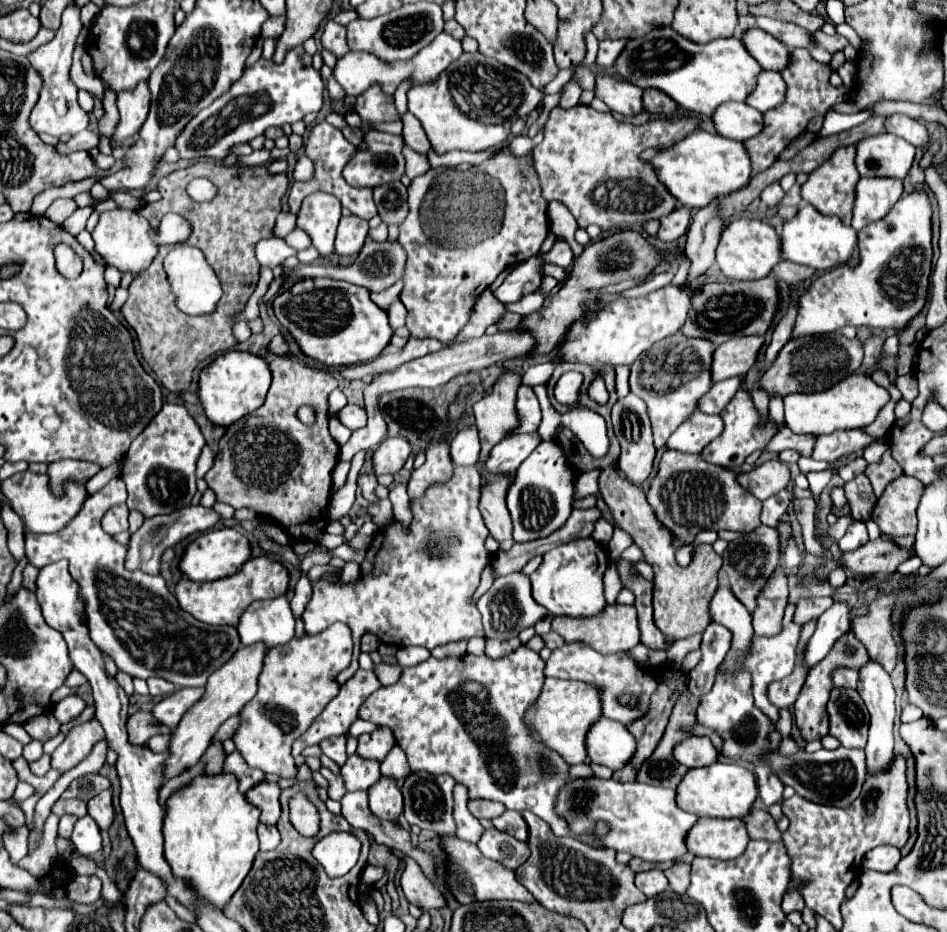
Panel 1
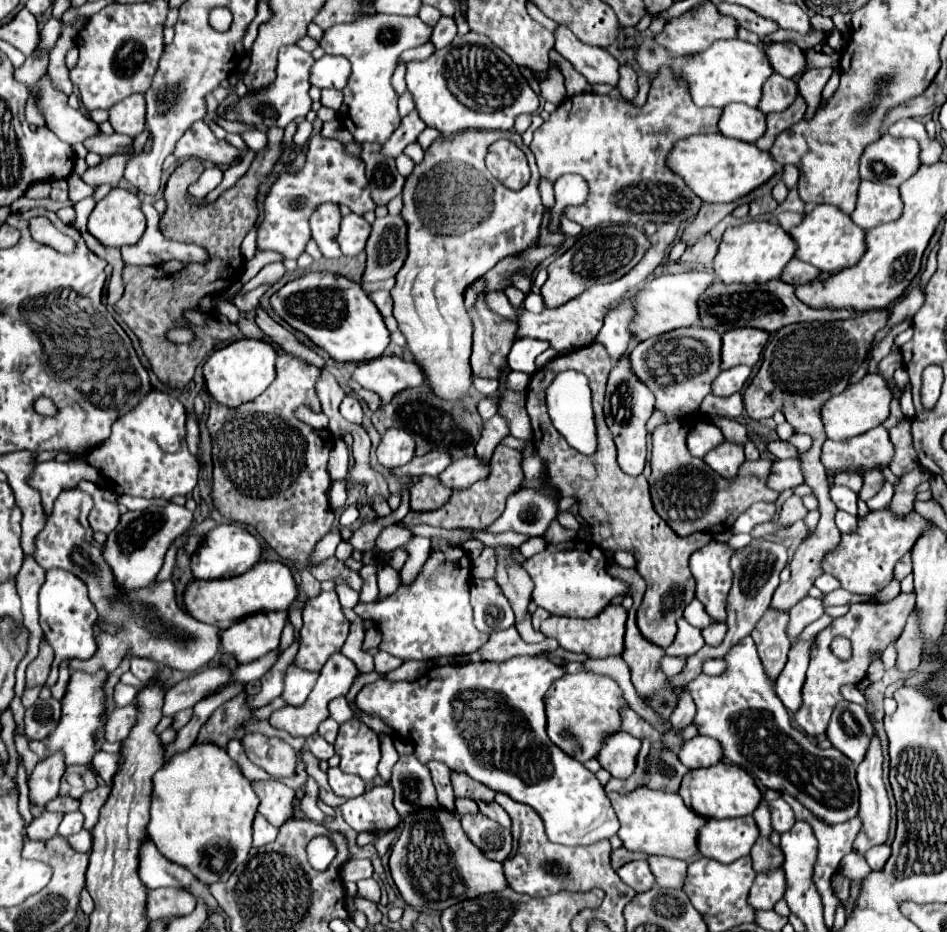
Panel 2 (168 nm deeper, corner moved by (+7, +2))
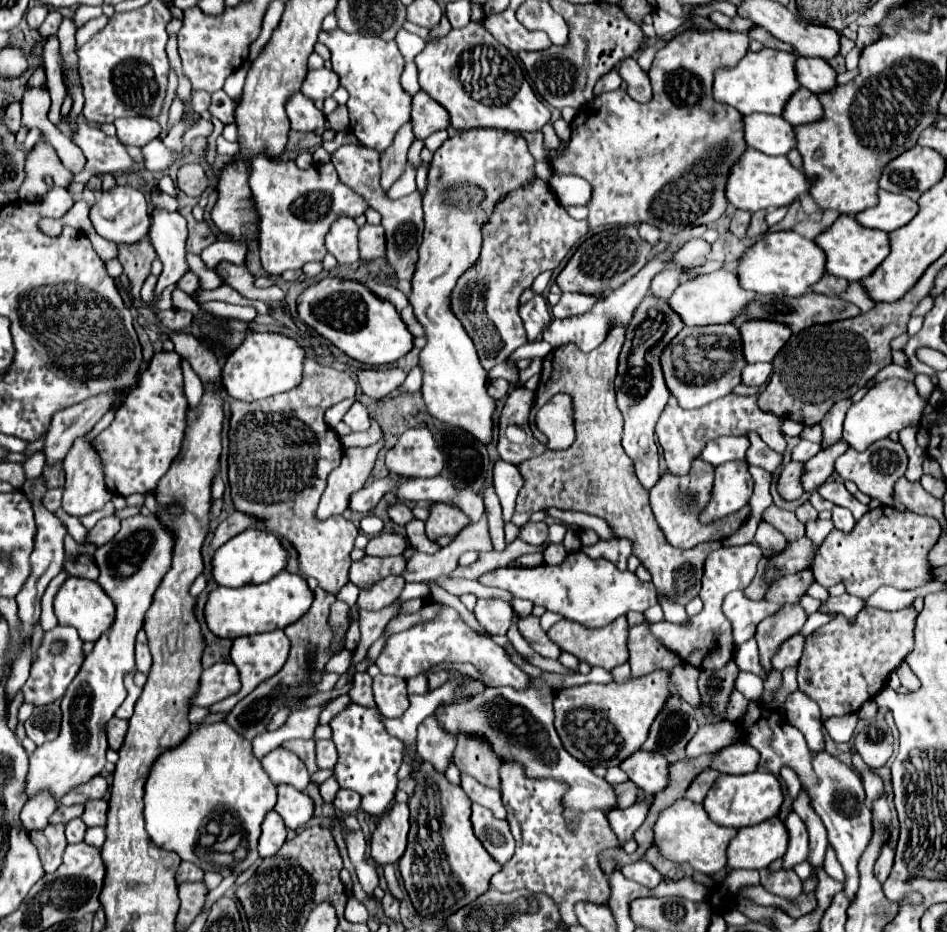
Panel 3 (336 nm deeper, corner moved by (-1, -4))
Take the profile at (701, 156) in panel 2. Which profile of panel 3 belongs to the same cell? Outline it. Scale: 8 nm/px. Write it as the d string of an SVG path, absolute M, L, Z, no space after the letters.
M746 149L742 157L730 167L726 181L726 199L736 209L760 211L790 205L808 189L810 179L804 175L804 171L794 169L786 157L768 157L756 149Z

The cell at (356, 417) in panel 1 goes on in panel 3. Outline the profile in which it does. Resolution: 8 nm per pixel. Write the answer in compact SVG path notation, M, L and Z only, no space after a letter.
M354 401L354 405L350 407L350 411L344 415L344 423L352 431L366 431L370 427L370 417L366 413L366 407L360 401Z

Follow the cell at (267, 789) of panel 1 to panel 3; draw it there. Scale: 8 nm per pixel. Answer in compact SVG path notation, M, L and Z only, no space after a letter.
M278 785L276 791L278 791L278 801L274 805L274 811L284 819L284 825L288 829L304 827L314 813L312 799L302 791L292 789L290 785Z

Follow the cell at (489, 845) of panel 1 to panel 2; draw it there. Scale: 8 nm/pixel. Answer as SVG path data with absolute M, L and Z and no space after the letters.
M466 813L462 817L462 827L468 833L470 841L482 849L482 853L488 859L504 861L512 849L512 835L510 829L500 827L496 821L488 819L486 815L478 813Z

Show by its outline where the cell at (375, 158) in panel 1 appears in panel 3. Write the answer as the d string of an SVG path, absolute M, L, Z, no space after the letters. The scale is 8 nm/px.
M418 91L412 99L412 131L414 139L426 139L428 135L448 127L448 113L428 97L424 91Z

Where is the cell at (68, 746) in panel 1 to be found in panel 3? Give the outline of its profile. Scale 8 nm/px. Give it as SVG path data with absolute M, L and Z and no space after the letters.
M42 789L34 797L30 797L20 813L22 823L32 831L32 829L42 829L48 825L48 817L56 811L58 799L52 795L52 791Z

